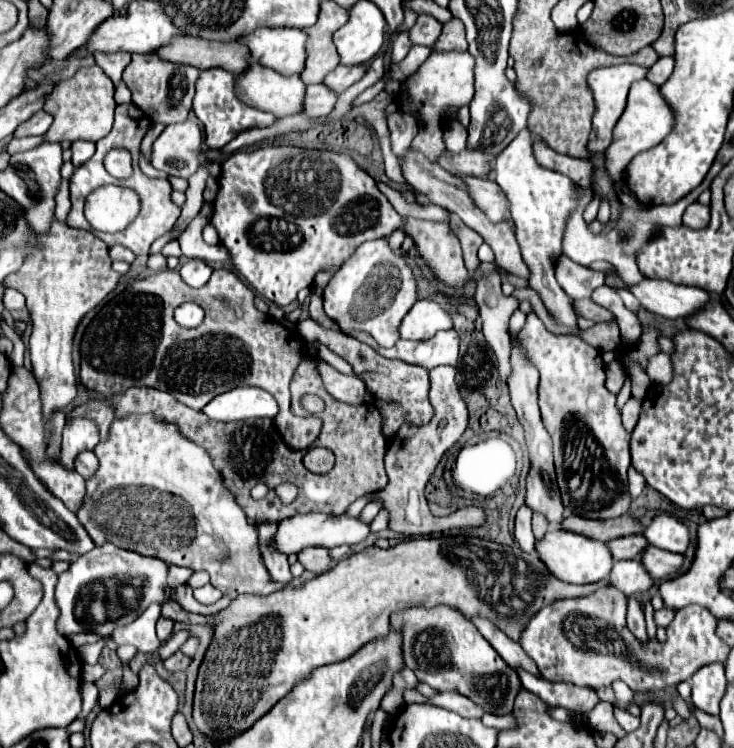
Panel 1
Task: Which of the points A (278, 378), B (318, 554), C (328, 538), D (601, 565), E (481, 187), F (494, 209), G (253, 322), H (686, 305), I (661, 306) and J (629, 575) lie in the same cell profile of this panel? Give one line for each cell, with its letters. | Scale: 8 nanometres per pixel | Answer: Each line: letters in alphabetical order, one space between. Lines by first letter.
A G
B
C
D
E F
H I
J

